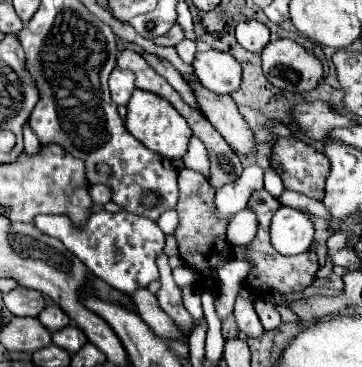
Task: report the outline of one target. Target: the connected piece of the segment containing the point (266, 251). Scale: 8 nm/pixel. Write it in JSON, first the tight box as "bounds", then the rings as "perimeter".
{"bounds":[248,198,318,294],"perimeter":[[[274,198],[274,204],[262,204],[262,210],[258,208],[258,234],[256,238],[250,242],[250,250],[248,250],[248,260],[254,264],[252,274],[258,278],[258,286],[262,292],[266,290],[278,290],[284,294],[290,294],[294,290],[304,290],[306,286],[310,286],[316,278],[318,272],[318,258],[314,252],[304,252],[300,256],[290,256],[290,260],[278,252],[274,252],[274,246],[270,244],[270,220],[272,214],[280,208],[280,202]]]}

